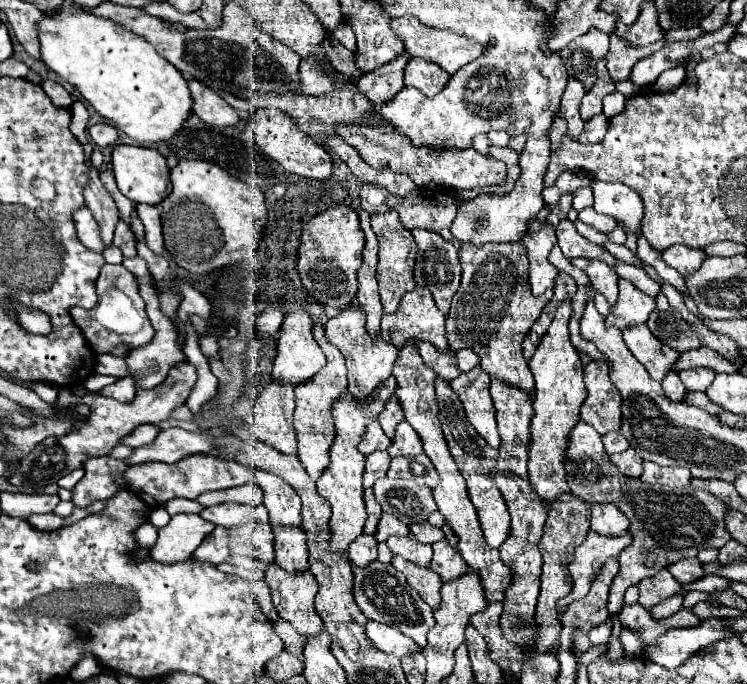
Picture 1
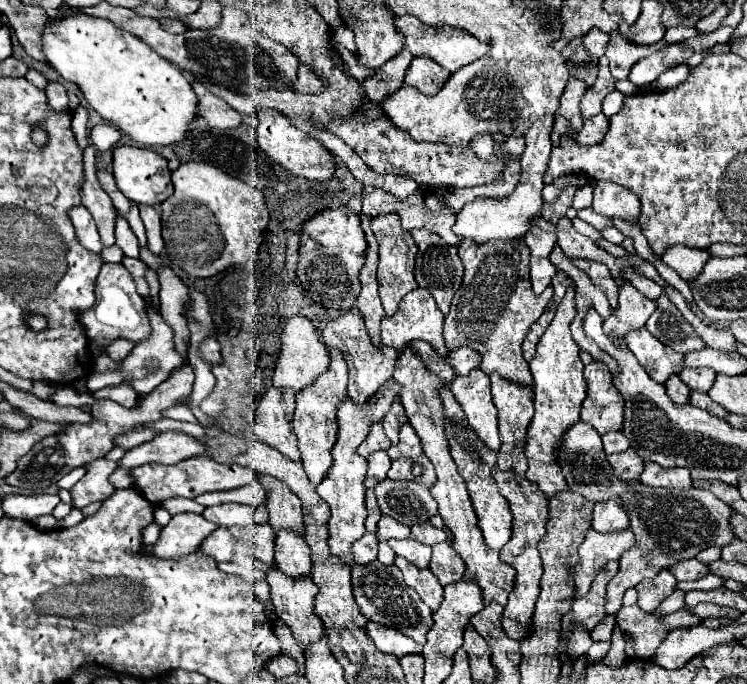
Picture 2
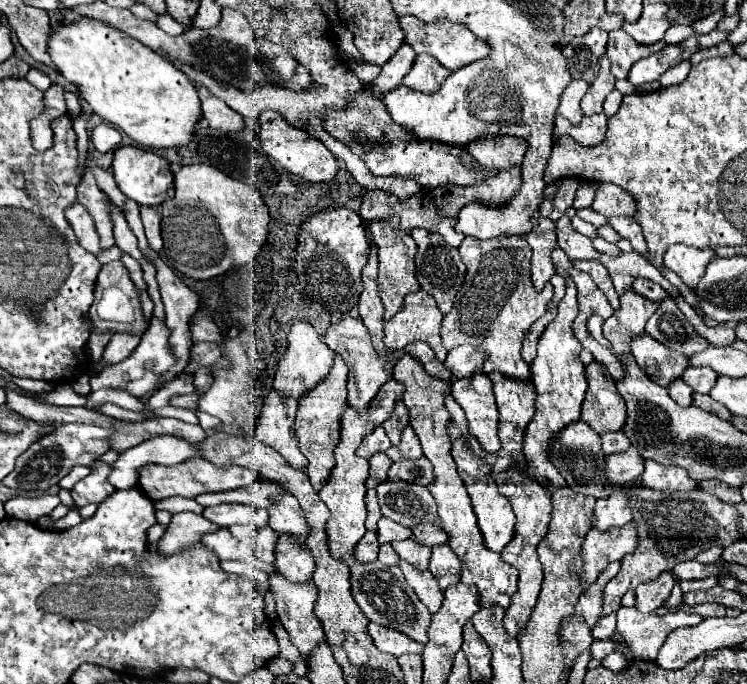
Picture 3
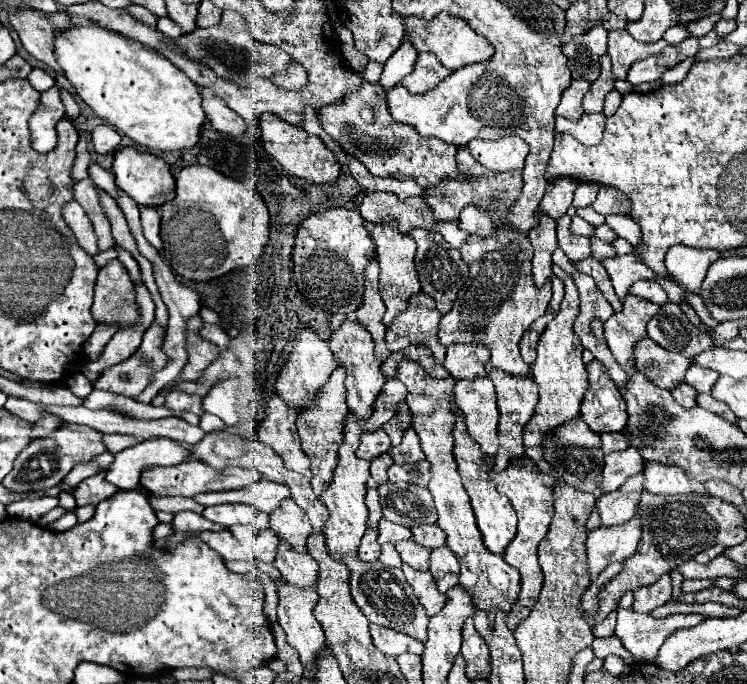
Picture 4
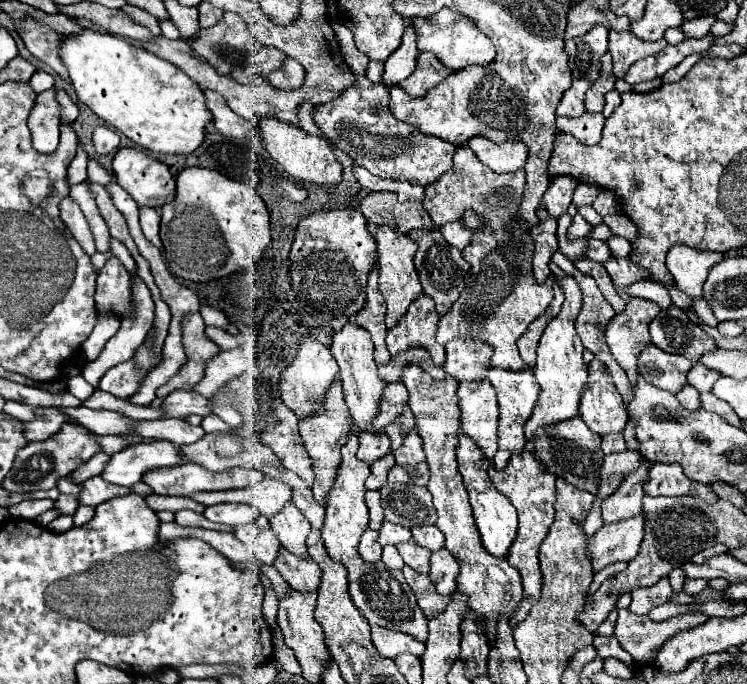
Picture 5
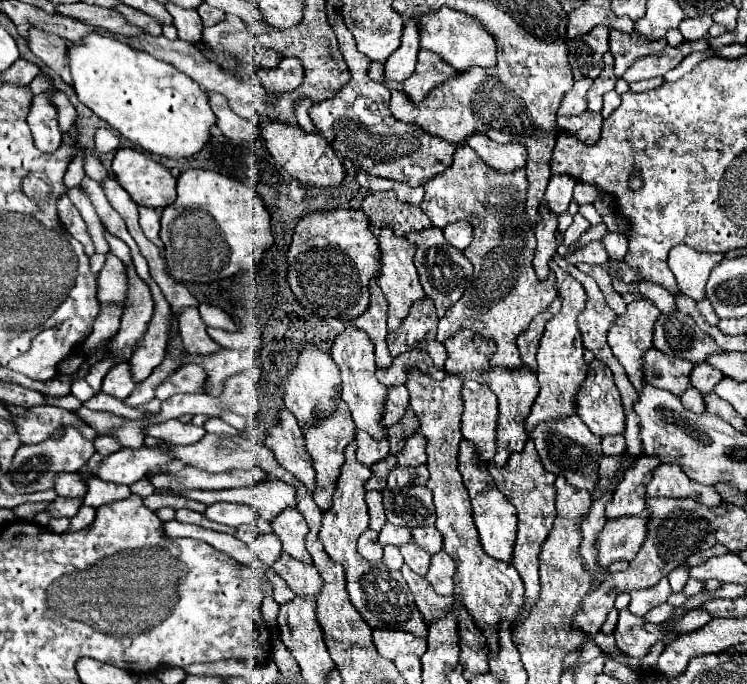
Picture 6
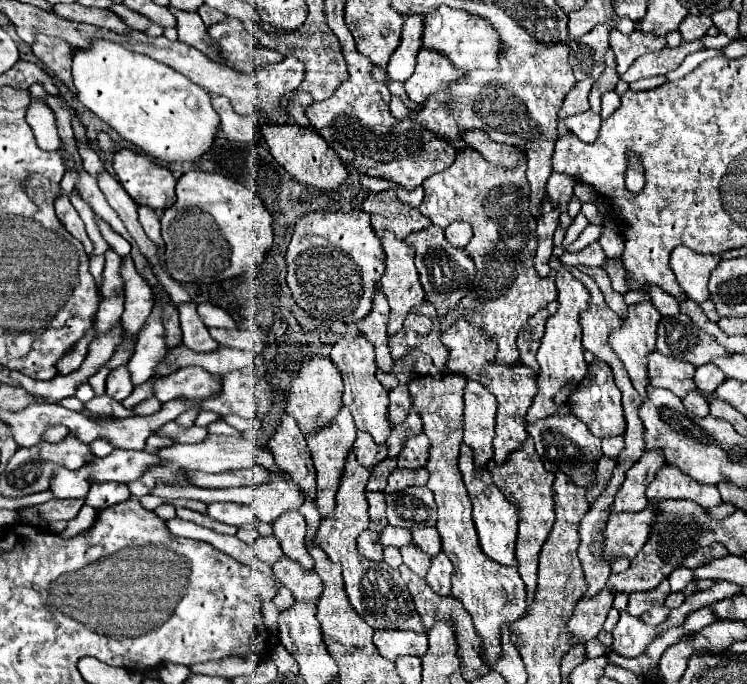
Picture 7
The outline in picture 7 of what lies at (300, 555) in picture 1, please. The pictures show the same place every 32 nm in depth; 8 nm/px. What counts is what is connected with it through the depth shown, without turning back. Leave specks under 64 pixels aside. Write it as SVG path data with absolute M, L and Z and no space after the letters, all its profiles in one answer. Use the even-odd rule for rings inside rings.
M286 556L274 564L274 576L292 592L294 600L316 602L322 594L322 580L316 572L302 572L300 564L294 564Z

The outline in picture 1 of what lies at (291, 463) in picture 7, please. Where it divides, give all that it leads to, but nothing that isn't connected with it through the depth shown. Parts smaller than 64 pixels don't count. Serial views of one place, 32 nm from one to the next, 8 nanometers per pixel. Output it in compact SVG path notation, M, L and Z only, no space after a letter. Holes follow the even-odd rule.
M270 384L256 402L248 430L260 442L276 448L282 454L298 456L296 436L292 428L294 388L290 384Z

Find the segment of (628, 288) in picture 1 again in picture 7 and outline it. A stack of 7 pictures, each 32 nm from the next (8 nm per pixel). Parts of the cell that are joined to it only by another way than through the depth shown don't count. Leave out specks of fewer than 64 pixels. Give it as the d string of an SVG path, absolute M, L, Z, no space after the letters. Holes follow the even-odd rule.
M642 302L642 304L634 304L634 306L628 306L628 316L624 318L624 324L622 328L614 330L610 334L610 344L614 348L614 352L618 354L618 358L624 362L630 378L632 378L632 384L634 388L638 390L638 394L644 398L646 396L646 388L650 384L650 376L648 376L648 354L652 354L656 350L656 328L658 328L658 322L660 322L660 312L654 308L652 302Z

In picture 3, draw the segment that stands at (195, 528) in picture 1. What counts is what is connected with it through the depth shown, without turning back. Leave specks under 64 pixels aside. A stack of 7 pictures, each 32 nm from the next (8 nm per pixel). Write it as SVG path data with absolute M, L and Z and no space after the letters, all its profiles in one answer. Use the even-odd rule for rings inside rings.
M180 512L172 516L172 522L168 524L166 534L162 536L160 544L158 544L158 552L160 554L176 554L180 550L186 550L190 546L194 546L196 542L200 542L200 538L208 532L216 532L220 526L204 520L204 516L194 514L194 512Z

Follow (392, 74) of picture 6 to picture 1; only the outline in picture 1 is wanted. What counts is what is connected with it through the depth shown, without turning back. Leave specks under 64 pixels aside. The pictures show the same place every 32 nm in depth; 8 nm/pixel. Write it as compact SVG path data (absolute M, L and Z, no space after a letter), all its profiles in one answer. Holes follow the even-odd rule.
M402 52L382 68L364 74L358 80L358 90L364 92L370 102L384 104L386 100L390 100L390 96L398 94L404 88L404 68L410 58L412 56L408 52Z

